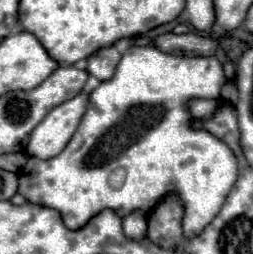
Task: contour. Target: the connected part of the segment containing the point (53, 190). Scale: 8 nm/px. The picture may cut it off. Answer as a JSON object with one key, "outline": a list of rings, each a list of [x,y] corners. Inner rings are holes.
{"outline":[[[131,46],[117,64],[115,76],[109,82],[101,82],[99,88],[91,92],[89,108],[63,152],[51,160],[29,158],[29,162],[21,168],[19,194],[31,204],[57,210],[63,218],[63,224],[71,230],[77,230],[85,226],[93,214],[99,214],[105,208],[117,210],[119,216],[125,216],[133,210],[147,212],[149,206],[161,202],[161,198],[165,198],[169,192],[177,192],[185,206],[185,234],[199,234],[217,216],[229,190],[233,188],[237,180],[237,160],[225,142],[205,130],[191,128],[193,118],[187,110],[187,102],[191,98],[219,98],[221,86],[225,82],[227,78],[223,74],[223,66],[215,56],[183,58],[161,52],[153,46]],[[139,130],[143,130],[147,138],[141,138]],[[131,144],[137,146],[131,150],[131,156],[127,156]]]}

